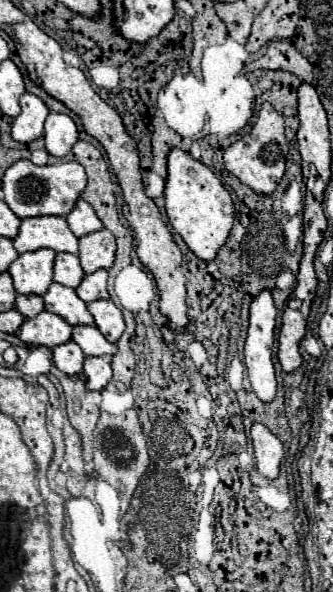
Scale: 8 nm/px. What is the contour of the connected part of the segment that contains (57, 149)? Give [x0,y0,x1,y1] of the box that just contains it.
[45,112,79,156]

